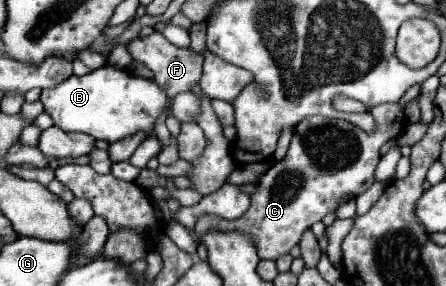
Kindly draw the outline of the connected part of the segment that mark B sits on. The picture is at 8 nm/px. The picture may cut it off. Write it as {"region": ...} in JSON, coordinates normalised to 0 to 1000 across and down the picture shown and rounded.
{"region":[[[233,227],[184,269],[152,269],[143,290],[94,318],[90,353],[99,388],[117,409],[121,437],[148,465],[193,465],[215,486],[256,500],[305,458],[341,465],[350,409],[377,367],[368,318],[332,276],[305,269],[287,248]]]}

